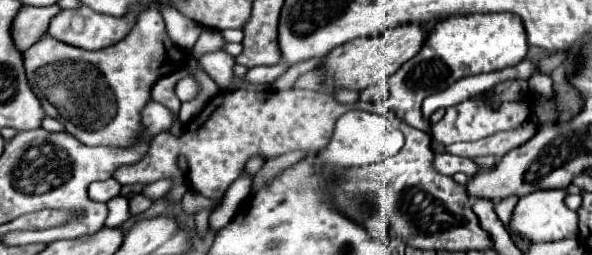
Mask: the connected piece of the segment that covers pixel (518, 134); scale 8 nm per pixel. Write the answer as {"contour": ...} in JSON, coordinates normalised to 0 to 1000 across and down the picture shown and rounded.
{"contour":[[[887,482],[883,498],[856,522],[836,522],[809,553],[792,553],[792,561],[769,561],[755,576],[755,600],[775,608],[775,616],[809,616],[809,608],[836,608],[850,616],[856,608],[860,584],[880,576],[880,561],[890,561],[907,514],[907,490]]]}

